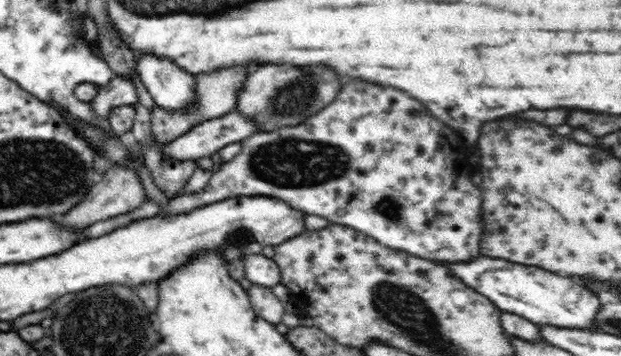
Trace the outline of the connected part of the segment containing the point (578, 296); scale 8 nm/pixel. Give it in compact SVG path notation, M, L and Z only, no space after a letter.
M479 255L467 263L444 263L453 275L463 280L469 287L475 287L475 291L489 298L489 300L502 312L519 314L521 317L538 325L552 325L553 327L566 327L567 329L595 330L595 315L600 311L601 301L597 293L583 287L583 283L577 279L567 279L567 275L560 275L551 271L545 271L537 266L521 265L505 261L504 259L493 259L486 255Z

